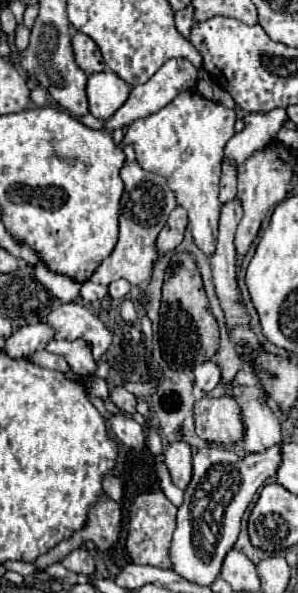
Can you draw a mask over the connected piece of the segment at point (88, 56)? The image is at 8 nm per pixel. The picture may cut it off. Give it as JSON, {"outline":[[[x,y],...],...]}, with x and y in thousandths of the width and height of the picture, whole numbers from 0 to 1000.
{"outline":[[[252,56],[238,73],[245,73],[252,103],[292,126],[352,120],[352,103],[332,89],[332,79],[319,76],[319,69],[305,62],[292,62],[285,56]]]}

